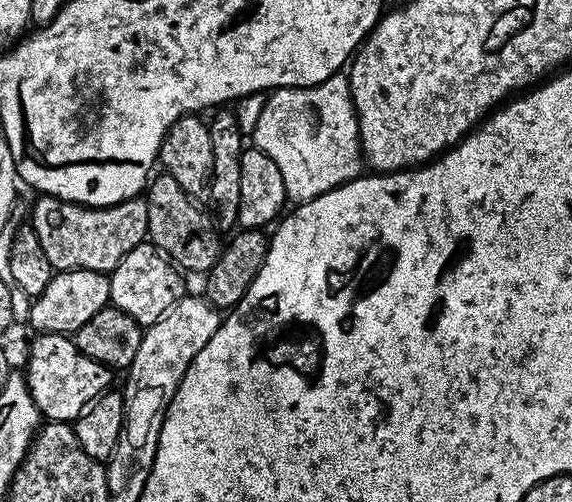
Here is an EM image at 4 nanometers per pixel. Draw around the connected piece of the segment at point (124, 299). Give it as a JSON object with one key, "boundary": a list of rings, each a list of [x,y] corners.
{"boundary":[[[142,243],[131,247],[113,272],[109,274],[111,283],[111,295],[109,296],[112,308],[131,315],[142,327],[155,324],[175,303],[179,303],[181,297],[186,296],[185,281],[182,270],[174,265],[160,249],[152,243]]]}

